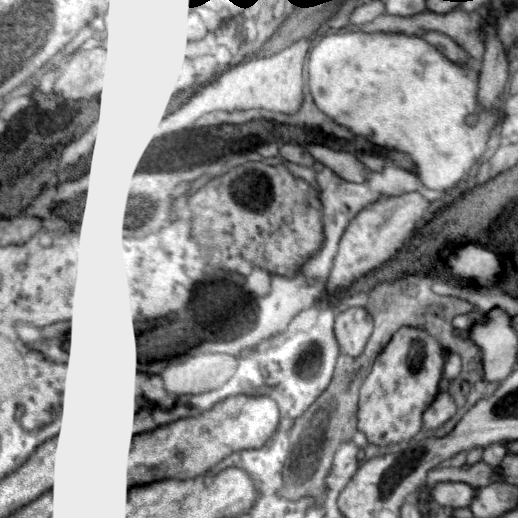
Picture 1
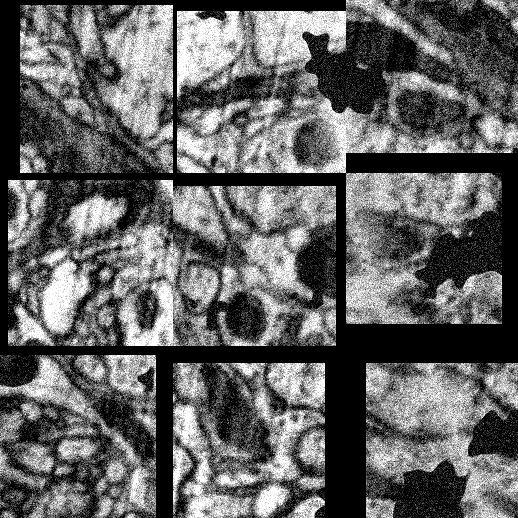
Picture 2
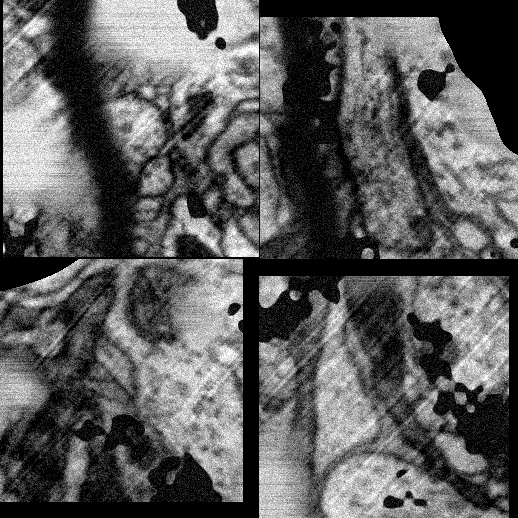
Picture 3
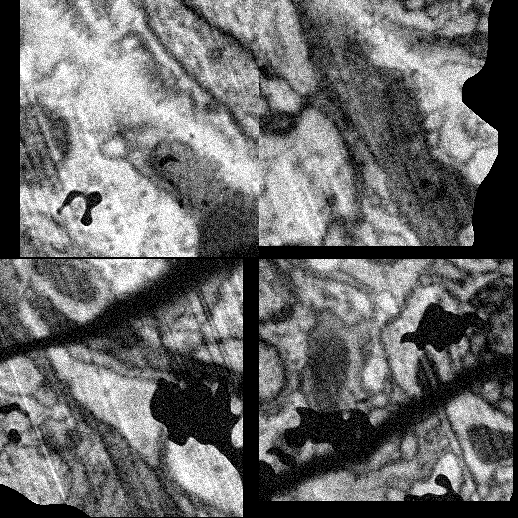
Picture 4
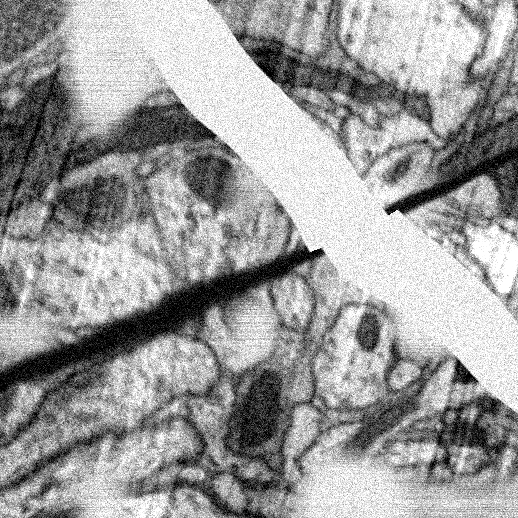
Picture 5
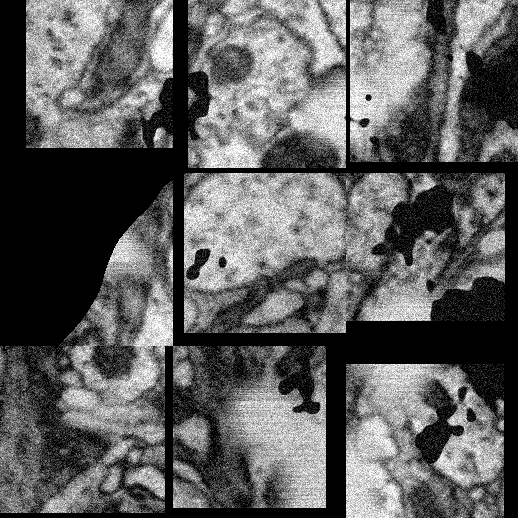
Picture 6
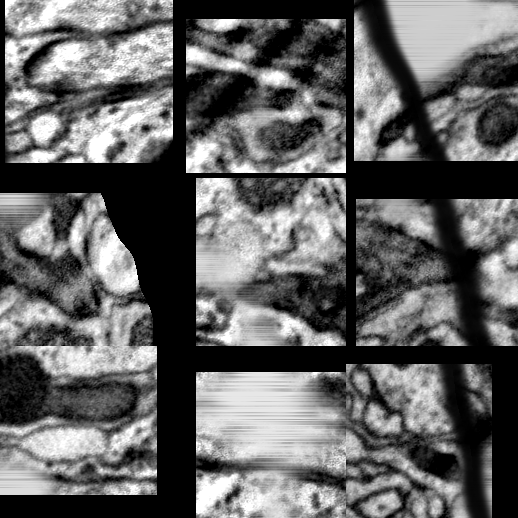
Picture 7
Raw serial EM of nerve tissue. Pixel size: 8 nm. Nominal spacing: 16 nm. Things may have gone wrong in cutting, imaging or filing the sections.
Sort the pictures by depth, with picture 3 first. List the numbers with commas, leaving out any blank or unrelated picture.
3, 6, 7, 4, 1, 2, 5

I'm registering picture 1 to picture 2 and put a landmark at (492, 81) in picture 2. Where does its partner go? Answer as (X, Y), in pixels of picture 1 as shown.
(27, 181)

